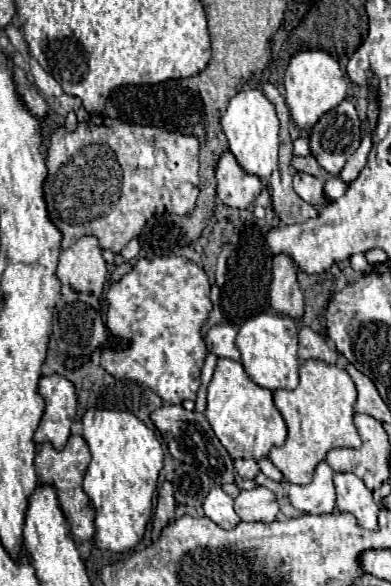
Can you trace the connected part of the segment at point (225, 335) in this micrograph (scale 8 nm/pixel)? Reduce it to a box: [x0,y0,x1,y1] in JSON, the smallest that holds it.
[204,323,240,361]

